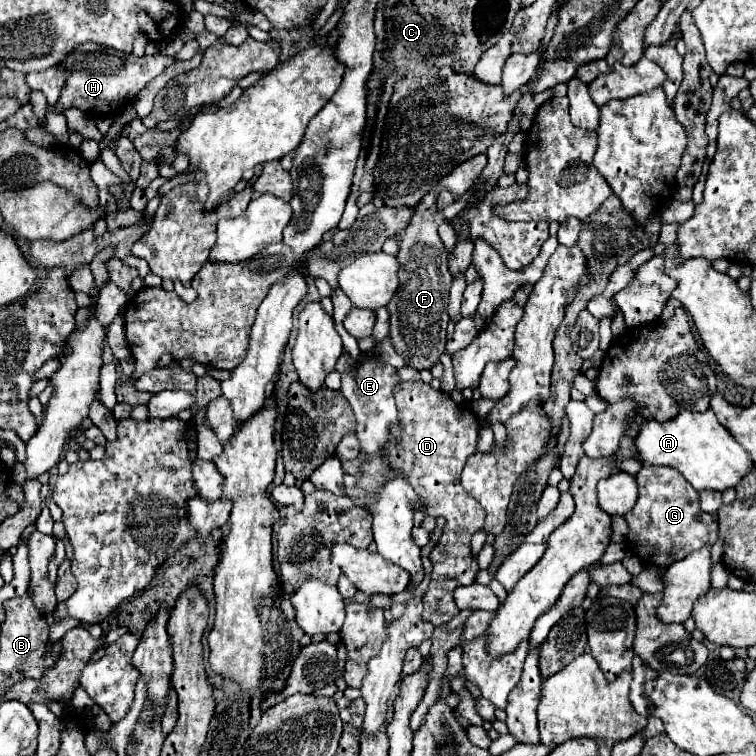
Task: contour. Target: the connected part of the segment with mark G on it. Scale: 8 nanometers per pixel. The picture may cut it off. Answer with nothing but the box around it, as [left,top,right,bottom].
[625,465,719,565]

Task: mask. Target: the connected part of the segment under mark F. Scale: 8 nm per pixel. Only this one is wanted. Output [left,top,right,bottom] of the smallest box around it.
[387,153,487,371]

